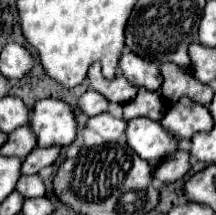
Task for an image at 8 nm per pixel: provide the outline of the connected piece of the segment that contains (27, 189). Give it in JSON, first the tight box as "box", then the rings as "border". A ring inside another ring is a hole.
{"box":[16,174,46,198],"border":[[[38,174],[32,176],[22,176],[16,190],[24,196],[24,198],[38,198],[38,196],[46,196],[46,186],[42,182],[42,178]]]}

